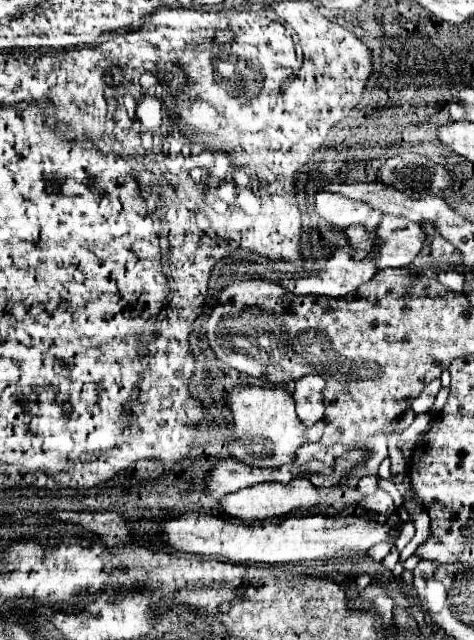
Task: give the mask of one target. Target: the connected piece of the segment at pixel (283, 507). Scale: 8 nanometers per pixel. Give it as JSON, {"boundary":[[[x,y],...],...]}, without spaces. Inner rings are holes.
{"boundary":[[[304,473],[296,479],[292,479],[290,483],[258,483],[258,485],[252,485],[252,487],[246,487],[246,489],[240,489],[236,493],[228,493],[222,497],[220,505],[222,509],[236,517],[236,521],[242,521],[242,523],[264,523],[266,519],[274,519],[274,517],[282,517],[282,515],[288,515],[290,511],[294,509],[310,509],[310,507],[316,507],[322,503],[322,497],[320,497],[320,491],[316,485],[312,485],[310,481],[310,475]]]}

